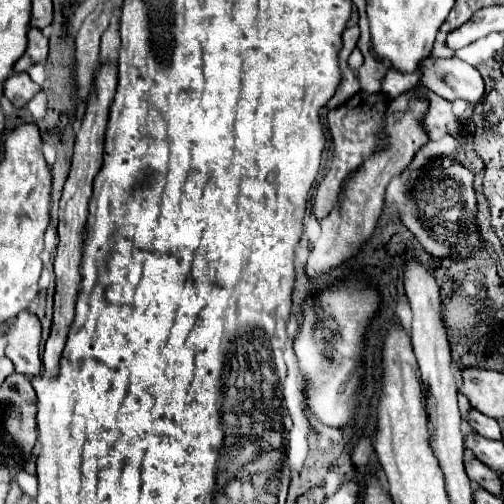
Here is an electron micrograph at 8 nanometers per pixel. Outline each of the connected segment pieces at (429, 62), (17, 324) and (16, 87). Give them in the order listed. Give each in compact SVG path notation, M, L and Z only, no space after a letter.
M426 58L422 64L422 84L446 100L466 100L480 104L486 88L480 72L460 58Z
M24 310L6 328L6 356L14 362L16 372L24 376L38 376L40 360L40 320L36 314Z
M12 72L8 76L8 80L4 82L4 96L16 106L22 108L36 92L40 90L40 86L36 82L32 82L32 78L26 72Z

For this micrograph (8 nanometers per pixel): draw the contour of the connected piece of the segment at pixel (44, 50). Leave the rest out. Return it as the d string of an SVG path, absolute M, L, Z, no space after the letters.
M30 28L30 32L28 32L28 50L26 50L26 54L32 58L34 64L46 60L46 54L48 54L48 38L42 34L42 30Z

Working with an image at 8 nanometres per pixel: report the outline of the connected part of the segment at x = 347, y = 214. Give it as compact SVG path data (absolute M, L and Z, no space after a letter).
M406 92L394 100L390 100L386 114L384 114L384 128L382 128L382 136L386 136L386 140L382 142L380 148L374 150L374 154L370 158L366 158L362 162L362 166L358 166L342 184L338 202L334 206L334 210L322 220L322 234L318 238L318 242L314 244L314 250L308 258L308 266L306 272L310 276L318 276L328 272L330 268L340 266L344 260L348 260L350 256L354 256L360 248L362 242L368 240L368 236L372 234L372 230L376 228L376 222L380 218L382 206L384 206L384 192L388 182L392 180L394 174L404 172L404 168L412 162L414 154L430 140L426 128L422 126L422 118L428 112L428 100L424 96L418 96L416 92Z

